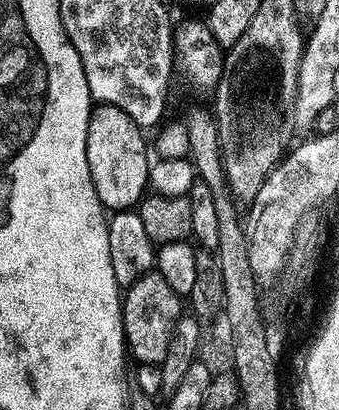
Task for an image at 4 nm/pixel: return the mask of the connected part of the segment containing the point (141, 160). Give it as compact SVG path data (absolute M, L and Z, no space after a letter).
M114 105L92 106L87 123L87 167L91 171L91 183L95 183L95 195L99 195L102 205L109 211L129 211L146 196L149 183L149 167L151 156L145 150L145 137L141 126L136 125L123 111Z

